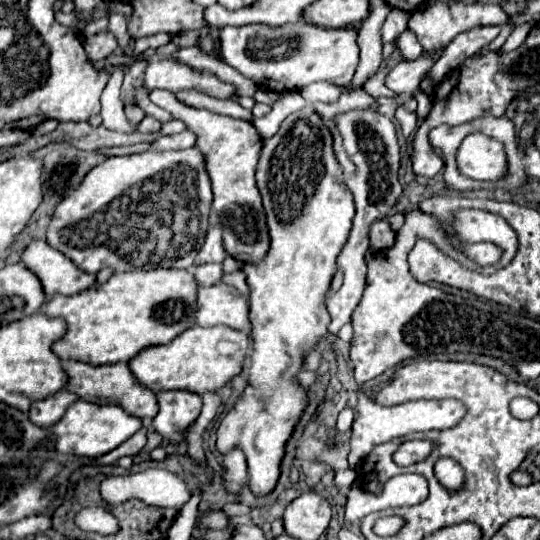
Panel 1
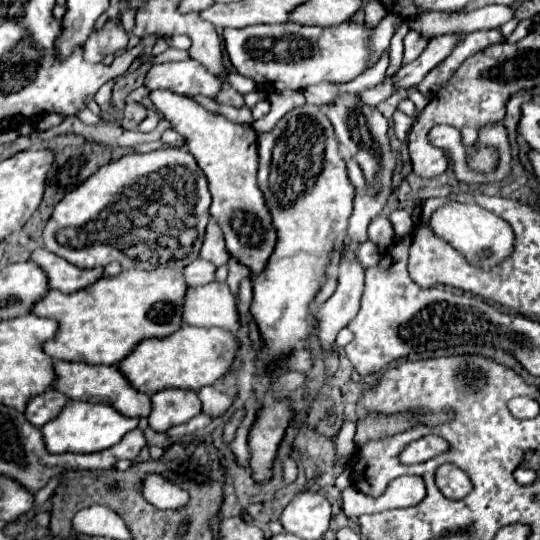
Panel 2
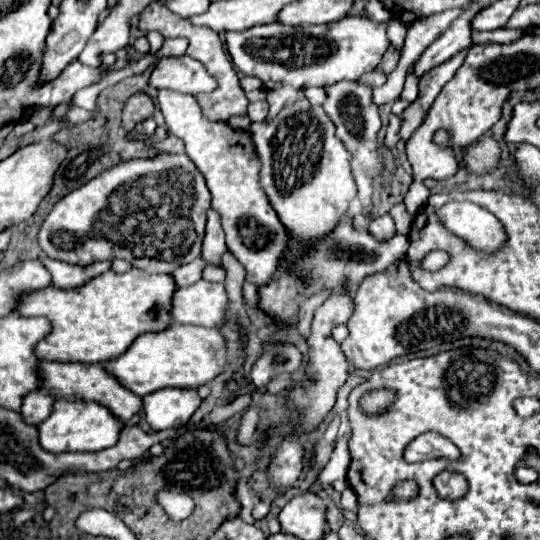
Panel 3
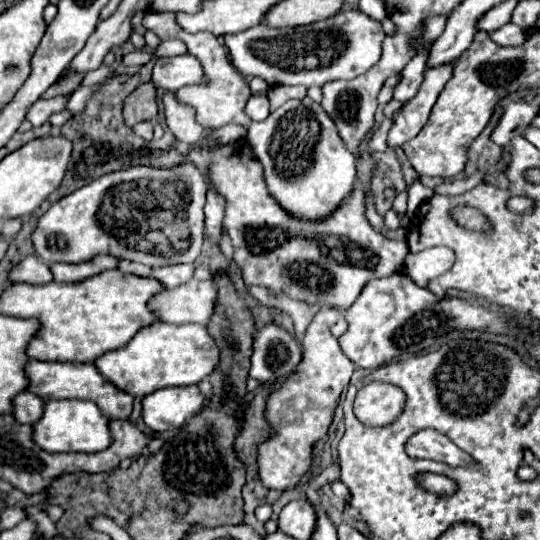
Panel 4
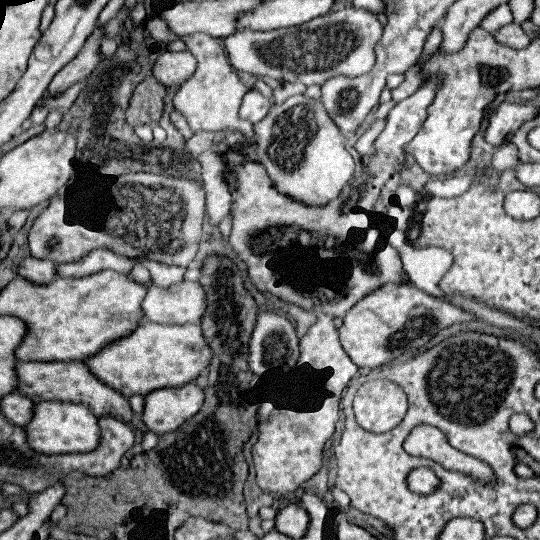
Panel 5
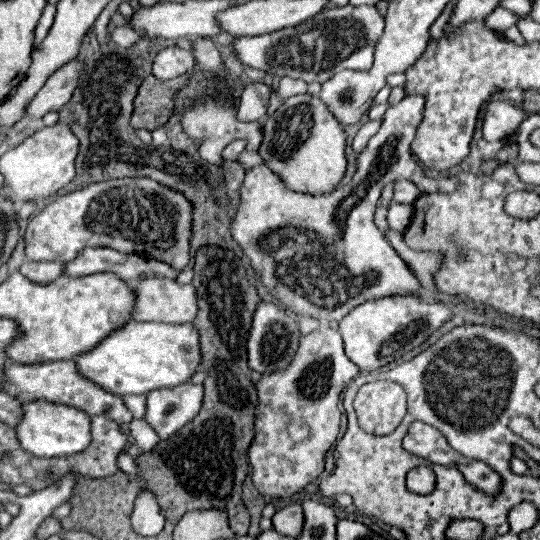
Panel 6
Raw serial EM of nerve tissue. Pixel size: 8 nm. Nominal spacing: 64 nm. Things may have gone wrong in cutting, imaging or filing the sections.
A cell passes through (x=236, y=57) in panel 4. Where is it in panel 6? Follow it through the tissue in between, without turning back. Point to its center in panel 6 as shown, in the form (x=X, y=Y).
(x=340, y=39)

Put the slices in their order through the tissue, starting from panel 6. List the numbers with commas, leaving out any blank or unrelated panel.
6, 5, 4, 3, 2, 1

